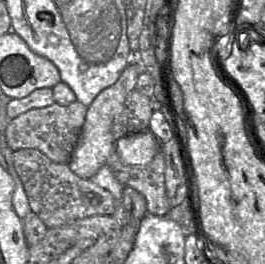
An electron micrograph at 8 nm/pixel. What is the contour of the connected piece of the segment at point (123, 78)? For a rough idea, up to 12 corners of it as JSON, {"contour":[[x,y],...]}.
{"contour":[[131,61],[87,109],[68,162],[91,179],[115,151],[114,118],[144,71]]}

